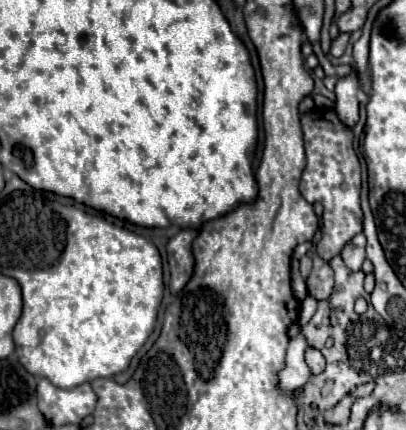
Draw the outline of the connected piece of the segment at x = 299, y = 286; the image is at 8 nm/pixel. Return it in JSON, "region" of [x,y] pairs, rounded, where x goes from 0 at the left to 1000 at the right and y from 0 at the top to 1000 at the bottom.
{"region":[[[719,605],[719,670],[724,670],[724,688],[734,698],[749,698],[759,688],[754,656],[739,647],[739,633],[734,633],[734,605]]]}

